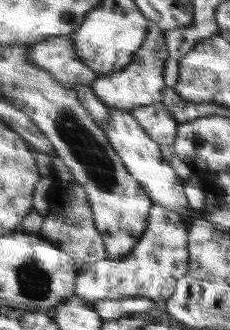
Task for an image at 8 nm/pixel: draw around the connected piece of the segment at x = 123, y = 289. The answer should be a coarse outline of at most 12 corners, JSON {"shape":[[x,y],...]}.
{"shape":[[154,203],[130,254],[77,273],[76,296],[170,298],[189,267],[183,214]]}

